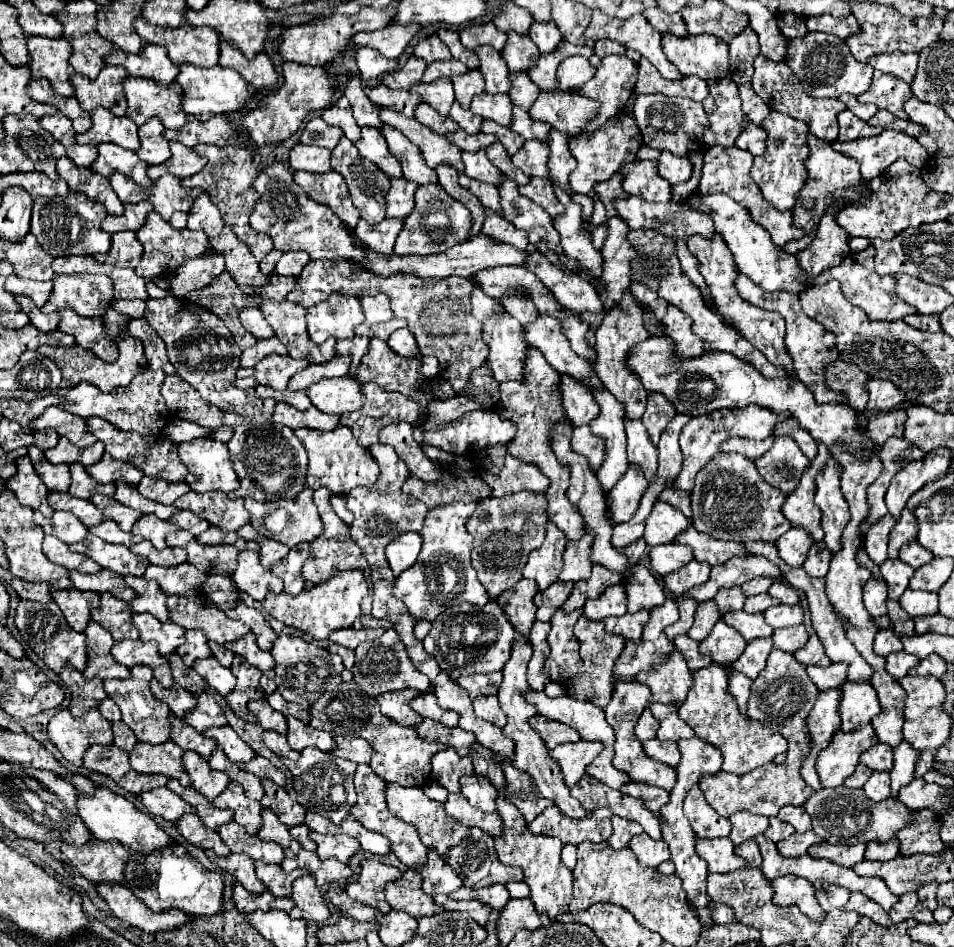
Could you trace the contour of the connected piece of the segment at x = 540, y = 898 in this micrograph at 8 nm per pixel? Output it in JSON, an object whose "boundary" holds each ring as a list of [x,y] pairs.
{"boundary":[[[498,796],[498,814],[504,820],[504,836],[494,838],[498,860],[502,864],[518,866],[524,870],[524,882],[530,886],[530,898],[536,904],[538,912],[546,912],[550,920],[556,920],[558,914],[568,912],[568,904],[572,900],[572,872],[564,868],[560,860],[562,842],[552,836],[536,836],[528,830],[524,816],[520,810],[504,800],[504,796]]]}

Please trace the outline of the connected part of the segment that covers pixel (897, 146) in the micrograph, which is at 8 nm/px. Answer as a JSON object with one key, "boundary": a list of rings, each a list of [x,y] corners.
{"boundary":[[[884,130],[874,138],[860,138],[852,142],[836,140],[832,142],[832,148],[842,154],[852,154],[852,158],[860,164],[864,180],[880,176],[882,170],[886,170],[898,158],[906,158],[916,168],[922,168],[928,158],[916,138],[896,130]]]}

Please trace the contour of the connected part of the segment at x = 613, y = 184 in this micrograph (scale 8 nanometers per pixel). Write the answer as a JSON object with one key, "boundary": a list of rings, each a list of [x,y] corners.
{"boundary":[[[616,172],[616,176],[612,176],[610,180],[596,184],[596,192],[598,192],[600,200],[604,202],[604,206],[608,208],[608,218],[616,216],[616,212],[612,212],[612,200],[618,196],[626,196],[626,192],[622,188],[622,180],[624,180],[624,176],[620,172]]]}

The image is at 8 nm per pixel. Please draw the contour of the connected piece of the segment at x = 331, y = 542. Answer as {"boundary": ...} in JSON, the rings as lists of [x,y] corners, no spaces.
{"boundary":[[[320,488],[314,492],[314,504],[318,506],[320,518],[324,522],[324,532],[316,540],[310,542],[312,554],[302,566],[304,580],[308,580],[312,584],[322,584],[326,578],[332,578],[338,570],[346,570],[346,568],[362,568],[362,570],[366,570],[366,576],[370,576],[370,564],[362,556],[360,548],[350,540],[348,524],[342,518],[338,518],[338,514],[334,512],[334,508],[330,504],[330,496],[332,496],[332,492],[328,492],[326,488]]]}

